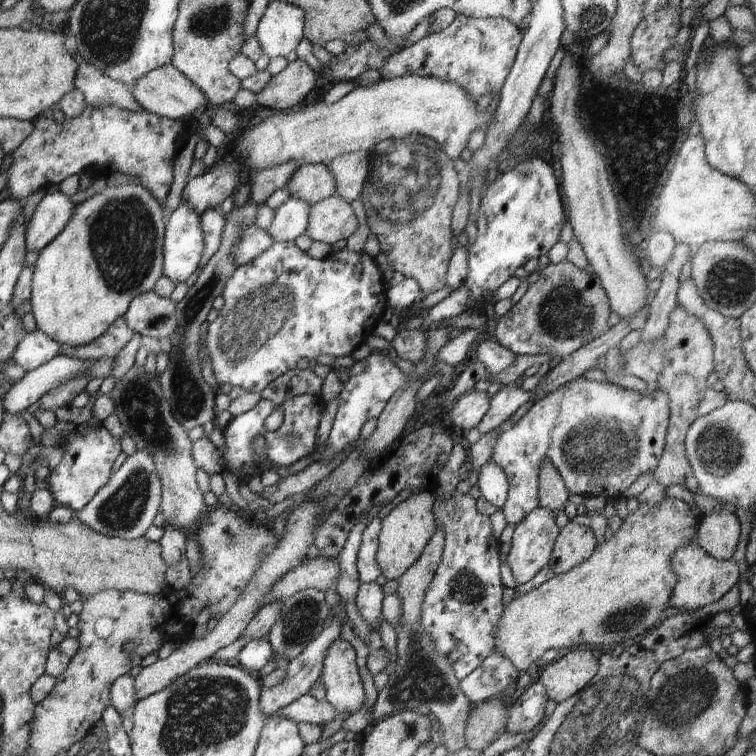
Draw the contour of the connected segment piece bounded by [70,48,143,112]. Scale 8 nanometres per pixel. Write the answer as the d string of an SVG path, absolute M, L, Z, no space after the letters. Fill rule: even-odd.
M71 48L70 54L78 63L74 86L84 95L88 105L116 106L116 108L122 108L122 110L128 110L128 112L143 109L134 100L130 87L108 78L106 74L102 74L98 68L81 59L73 48Z

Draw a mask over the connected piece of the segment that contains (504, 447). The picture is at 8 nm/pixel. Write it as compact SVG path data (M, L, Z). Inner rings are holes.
M580 377L576 380L572 380L571 384L566 384L556 389L553 393L547 394L544 398L540 399L538 402L534 403L533 406L522 416L521 421L514 425L510 430L500 433L500 438L498 442L494 444L494 450L492 450L492 462L498 464L502 470L506 473L509 490L506 502L504 506L500 508L504 518L508 524L520 524L524 520L524 516L528 516L532 510L539 507L539 474L540 474L540 464L544 458L550 458L554 468L558 470L566 488L572 494L582 494L582 496L602 496L604 495L607 499L617 500L620 497L623 497L622 494L632 486L640 475L654 472L658 466L658 461L663 455L664 445L665 445L665 436L667 433L669 418L670 418L670 400L668 400L668 394L664 390L660 390L656 386L650 386L647 392L644 394L638 394L635 390L622 388L616 384L610 382L600 382L600 381L591 381L584 377Z

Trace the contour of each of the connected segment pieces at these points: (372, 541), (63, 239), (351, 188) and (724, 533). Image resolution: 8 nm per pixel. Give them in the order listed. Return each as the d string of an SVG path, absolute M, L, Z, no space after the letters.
M373 514L362 534L360 548L358 548L356 556L356 572L358 572L361 583L375 582L381 574L376 562L381 526L382 520Z
M119 185L119 186L106 186L104 190L94 194L92 197L84 200L82 203L76 205L76 210L70 218L70 222L64 226L64 230L60 231L60 234L56 235L56 238L52 239L52 242L45 246L40 252L38 259L34 265L34 274L31 284L31 308L33 316L36 320L36 326L44 334L47 334L52 340L64 344L66 346L84 346L92 340L99 338L101 334L104 334L108 330L109 326L112 326L112 322L116 318L120 318L128 310L130 302L134 297L144 294L144 292L150 292L153 290L156 280L163 275L163 246L165 238L166 224L164 224L164 208L163 205L150 194L150 190L146 190L142 185Z
M361 150L343 154L329 162L327 164L328 172L332 172L332 176L336 180L334 195L344 198L348 204L352 204L354 200L358 199L360 193L363 192L370 164L370 156Z
M726 510L703 515L697 530L698 544L716 560L732 559L740 538L740 522L736 514Z

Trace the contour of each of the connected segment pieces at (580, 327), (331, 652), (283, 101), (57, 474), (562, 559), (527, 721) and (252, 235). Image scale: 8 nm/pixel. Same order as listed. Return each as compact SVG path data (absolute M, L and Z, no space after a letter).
M567 259L558 264L550 262L540 269L540 278L524 296L500 317L497 341L518 356L550 354L554 363L607 331L610 312L608 295L596 273L581 270Z
M336 638L324 656L322 683L326 700L337 713L355 713L365 702L364 686L356 666L356 651L348 641Z
M304 60L288 63L280 73L272 76L264 90L256 93L256 103L274 110L288 110L300 104L316 86L318 74Z
M93 420L76 425L61 446L65 446L60 463L50 470L47 483L56 504L70 506L77 513L80 512L96 496L110 480L112 466L116 456L122 452L120 440L114 438L101 424L93 424Z
M570 521L560 529L547 566L555 575L567 573L588 560L595 548L596 536L592 529Z
M538 680L532 683L508 709L507 732L534 732L543 723L544 708L548 702L546 688Z
M252 224L244 226L240 230L240 240L236 242L234 252L230 254L236 262L236 266L242 266L252 262L256 256L260 256L264 250L272 246L275 242L270 238L270 234L264 229Z

